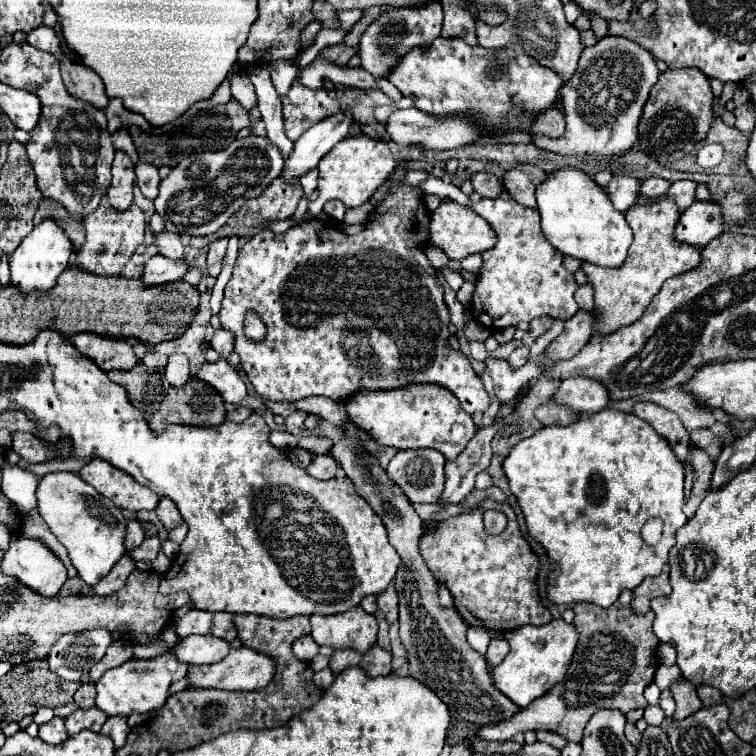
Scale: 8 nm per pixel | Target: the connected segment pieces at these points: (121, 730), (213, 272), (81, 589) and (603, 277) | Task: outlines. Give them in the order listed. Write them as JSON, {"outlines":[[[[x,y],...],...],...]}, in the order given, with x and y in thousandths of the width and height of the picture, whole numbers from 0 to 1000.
{"outlines":[[[[146,947],[146,950],[138,955],[138,960],[135,960],[132,968],[140,971],[140,974],[146,974],[146,976],[151,979],[151,987],[153,987],[153,989],[164,987],[167,974],[169,974],[169,968],[172,968],[172,963],[169,963],[169,958],[167,958],[167,947]]],[[[291,315],[291,317],[283,317],[278,325],[275,325],[275,362],[278,365],[288,365],[291,357],[294,357],[294,341],[296,341],[296,333],[299,333],[299,323],[302,323],[302,315]]],[[[103,762],[90,765],[87,772],[79,778],[79,788],[93,788],[93,786],[116,786],[122,778],[116,772],[111,772]]],[[[876,262],[862,270],[836,270],[828,278],[828,294],[836,302],[839,320],[831,331],[825,352],[794,354],[770,347],[770,357],[778,365],[778,373],[786,378],[786,413],[791,415],[788,437],[807,442],[820,431],[841,426],[881,368],[921,354],[929,347],[929,328],[894,320],[892,302],[897,288],[899,278],[886,262]]]]}

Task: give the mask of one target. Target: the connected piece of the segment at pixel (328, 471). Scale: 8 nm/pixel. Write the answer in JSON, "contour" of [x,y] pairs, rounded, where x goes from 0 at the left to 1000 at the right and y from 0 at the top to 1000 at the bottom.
{"contour":[[[426,601],[426,603],[418,603],[418,608],[410,611],[405,622],[407,622],[407,627],[413,627],[415,632],[434,635],[434,632],[442,632],[442,630],[444,630],[447,614],[444,614],[444,608],[442,608],[437,601]]]}

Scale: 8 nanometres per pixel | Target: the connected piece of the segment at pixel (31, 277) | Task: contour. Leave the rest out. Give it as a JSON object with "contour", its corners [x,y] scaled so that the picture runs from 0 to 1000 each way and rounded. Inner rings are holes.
{"contour":[[[61,288],[56,291],[42,310],[37,310],[29,323],[19,331],[19,336],[13,339],[13,373],[26,384],[26,386],[42,386],[42,384],[66,384],[74,376],[74,368],[85,360],[85,354],[93,349],[98,325],[90,315],[90,310],[85,307],[85,302],[69,291]]]}

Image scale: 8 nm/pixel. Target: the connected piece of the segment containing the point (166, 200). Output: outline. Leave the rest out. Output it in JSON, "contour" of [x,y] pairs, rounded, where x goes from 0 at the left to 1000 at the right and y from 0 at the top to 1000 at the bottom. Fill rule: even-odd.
{"contour":[[[325,180],[310,185],[299,198],[254,204],[238,212],[225,233],[212,241],[212,257],[204,265],[206,280],[217,288],[222,307],[251,312],[283,310],[328,262],[344,259],[370,233],[373,222],[370,198],[352,180]]]}

